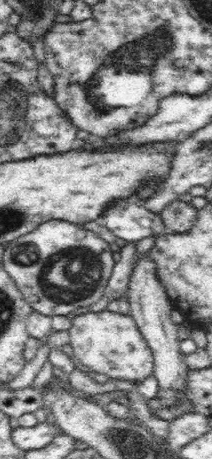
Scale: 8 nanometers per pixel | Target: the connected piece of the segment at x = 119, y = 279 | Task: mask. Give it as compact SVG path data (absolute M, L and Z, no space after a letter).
M128 242L128 244L121 249L120 261L113 266L103 296L101 296L95 304L91 304L88 310L92 312L104 311L111 300L127 294L129 279L135 267L136 252L136 243Z

